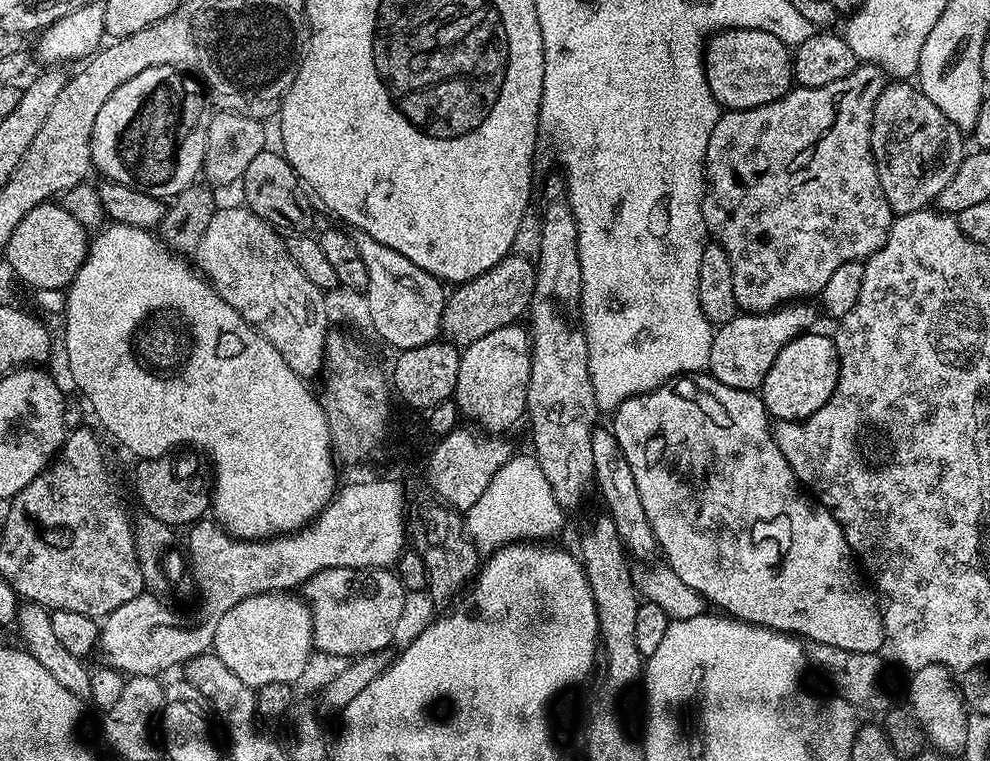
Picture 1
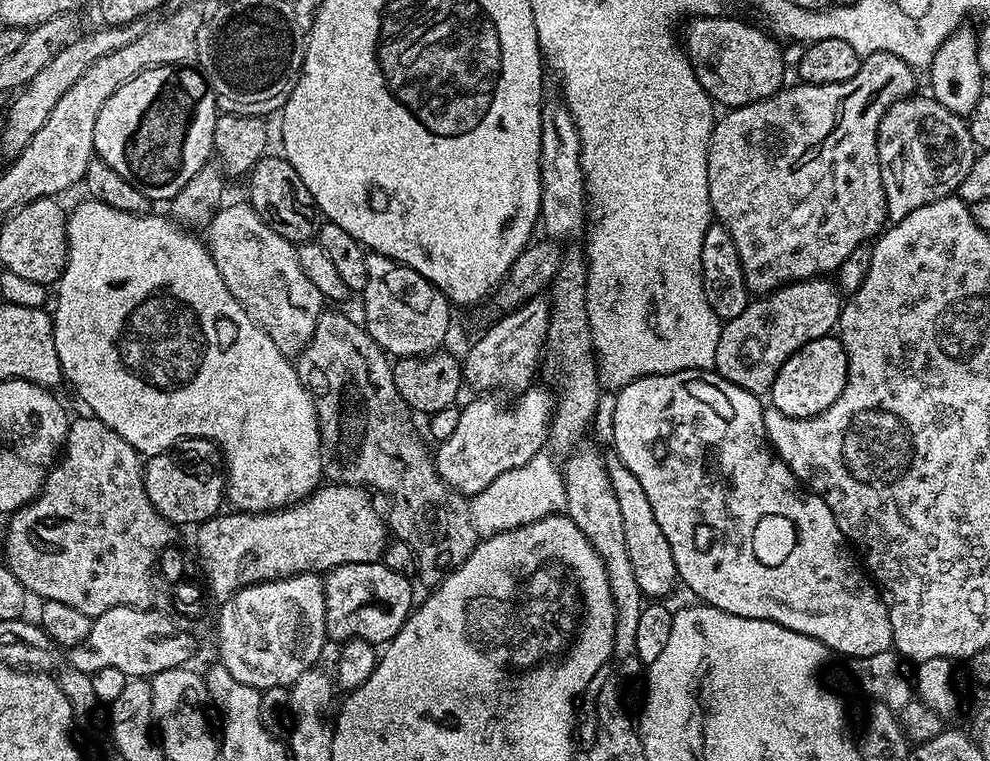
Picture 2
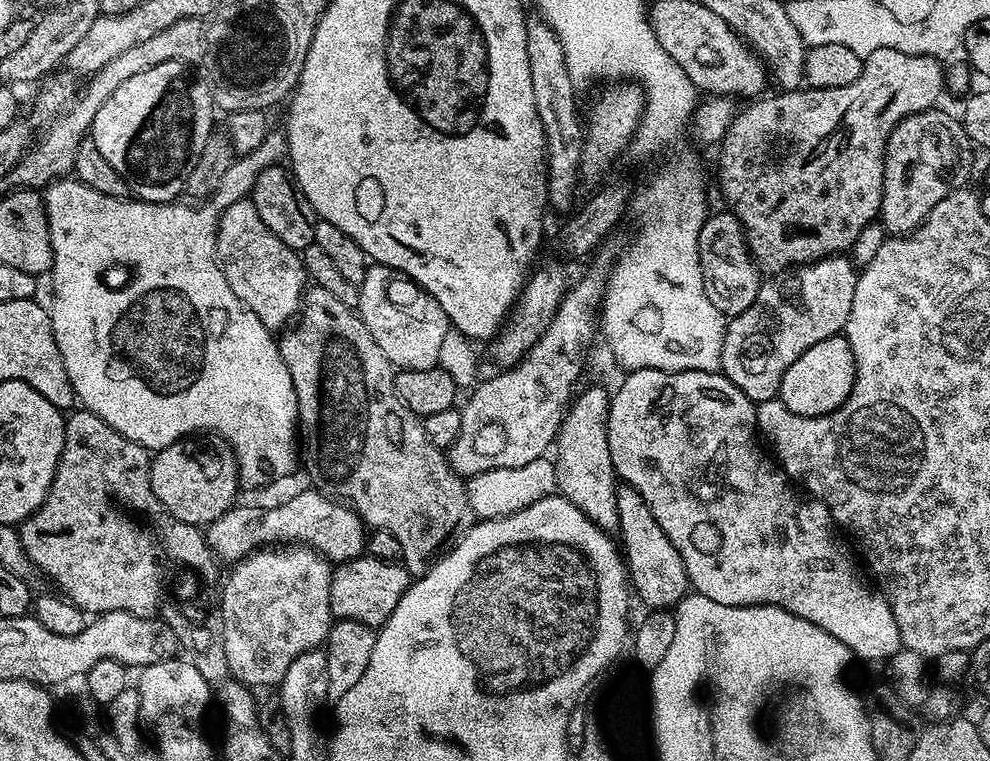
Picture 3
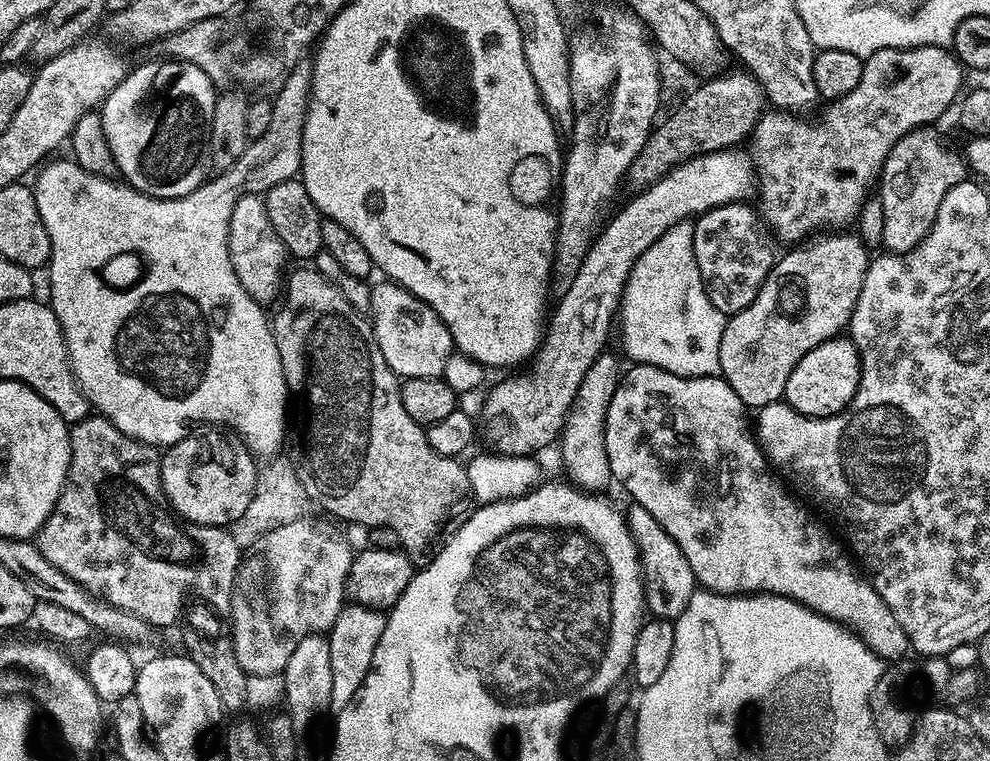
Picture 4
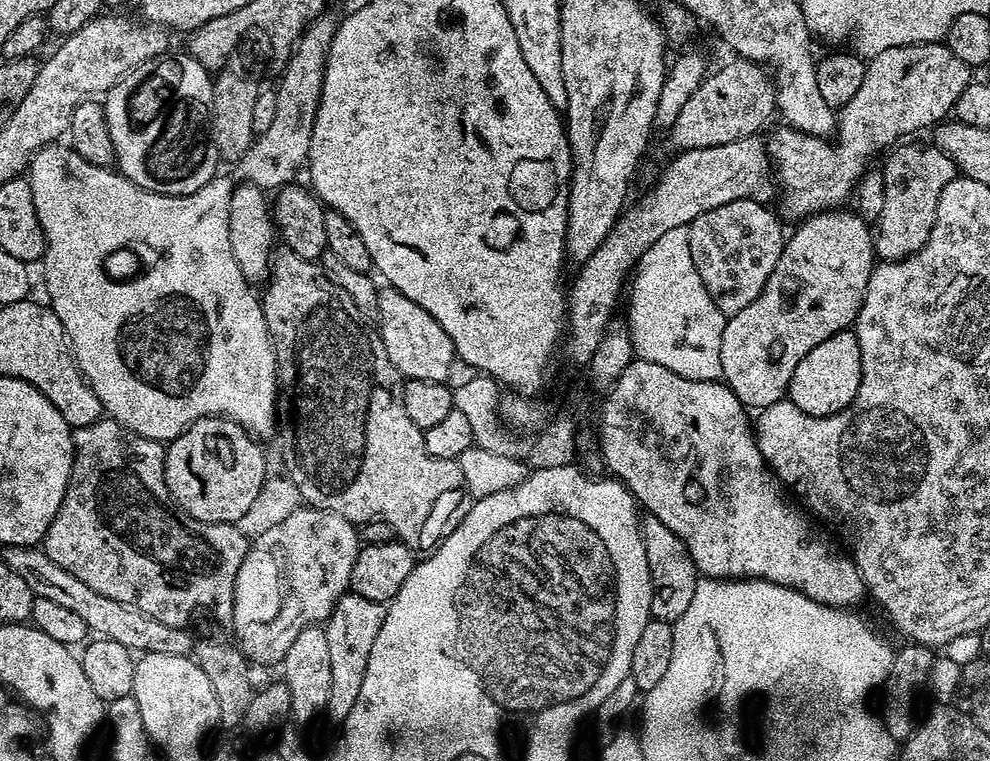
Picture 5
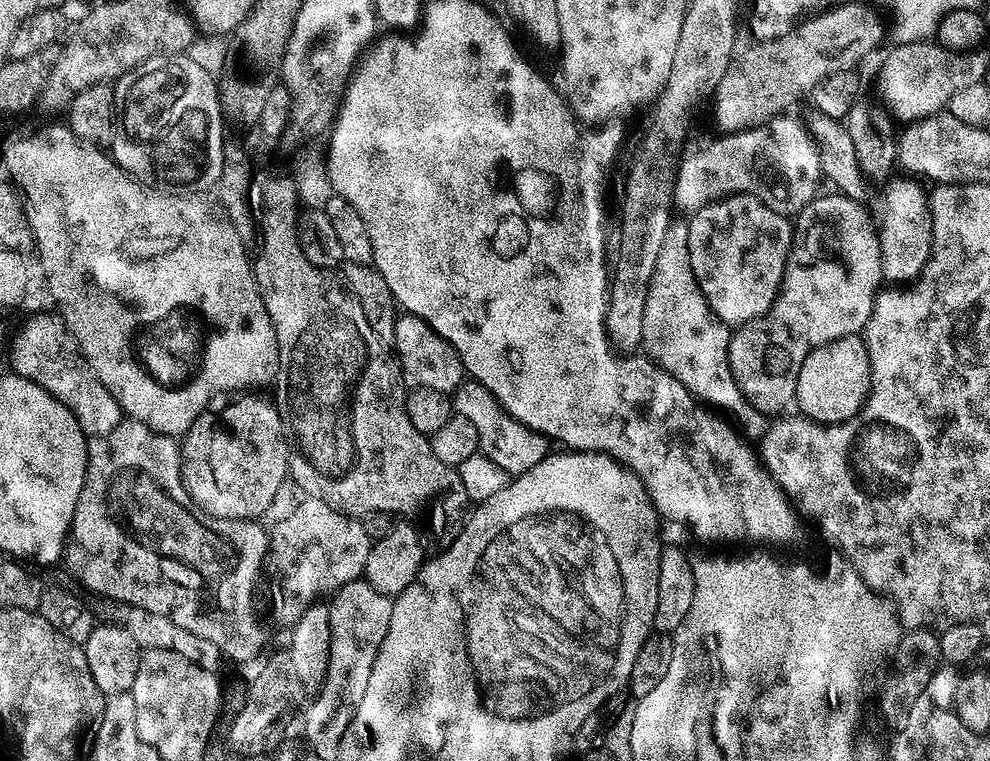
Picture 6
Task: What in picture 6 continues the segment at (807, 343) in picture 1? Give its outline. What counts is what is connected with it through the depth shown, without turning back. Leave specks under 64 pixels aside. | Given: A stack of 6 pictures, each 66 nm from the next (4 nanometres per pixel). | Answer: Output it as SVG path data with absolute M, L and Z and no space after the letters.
M857 334L838 338L829 344L818 346L813 352L799 364L796 371L796 399L795 403L800 404L799 411L810 420L816 420L820 424L841 424L854 414L864 404L864 399L868 397L868 375L870 374L870 362L868 361L868 351L864 345L863 335Z

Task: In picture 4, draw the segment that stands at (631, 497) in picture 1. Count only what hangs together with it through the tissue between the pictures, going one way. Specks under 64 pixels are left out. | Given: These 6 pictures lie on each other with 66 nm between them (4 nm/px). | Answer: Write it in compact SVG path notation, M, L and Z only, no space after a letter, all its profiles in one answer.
M635 502L629 503L626 519L632 541L640 555L640 574L644 581L644 602L647 611L653 617L675 621L686 610L686 602L698 591L696 575L690 570L690 562L686 562L686 554L678 550L678 542L658 526L658 521L650 515L650 510L642 510Z

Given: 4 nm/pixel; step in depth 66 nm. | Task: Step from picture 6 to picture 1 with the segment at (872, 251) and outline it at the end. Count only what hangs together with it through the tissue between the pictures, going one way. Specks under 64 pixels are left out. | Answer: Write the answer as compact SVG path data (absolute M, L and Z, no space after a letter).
M789 302L771 312L738 314L730 322L719 325L712 334L707 371L715 380L731 388L743 392L760 389L766 374L770 374L770 366L774 366L774 358L778 358L778 350L815 325L812 323L816 320L816 312L808 304L811 303Z

